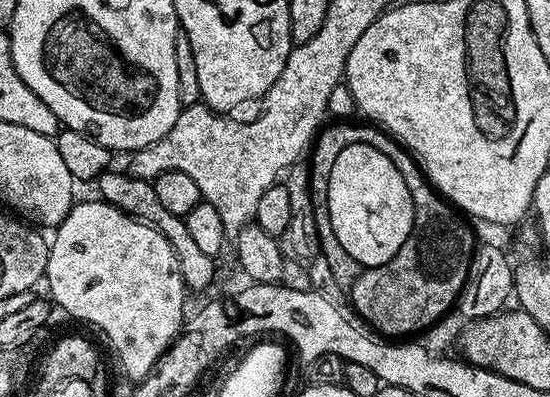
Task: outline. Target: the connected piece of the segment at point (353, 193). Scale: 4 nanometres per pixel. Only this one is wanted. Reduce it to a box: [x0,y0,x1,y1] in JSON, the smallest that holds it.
[328,144,411,268]

